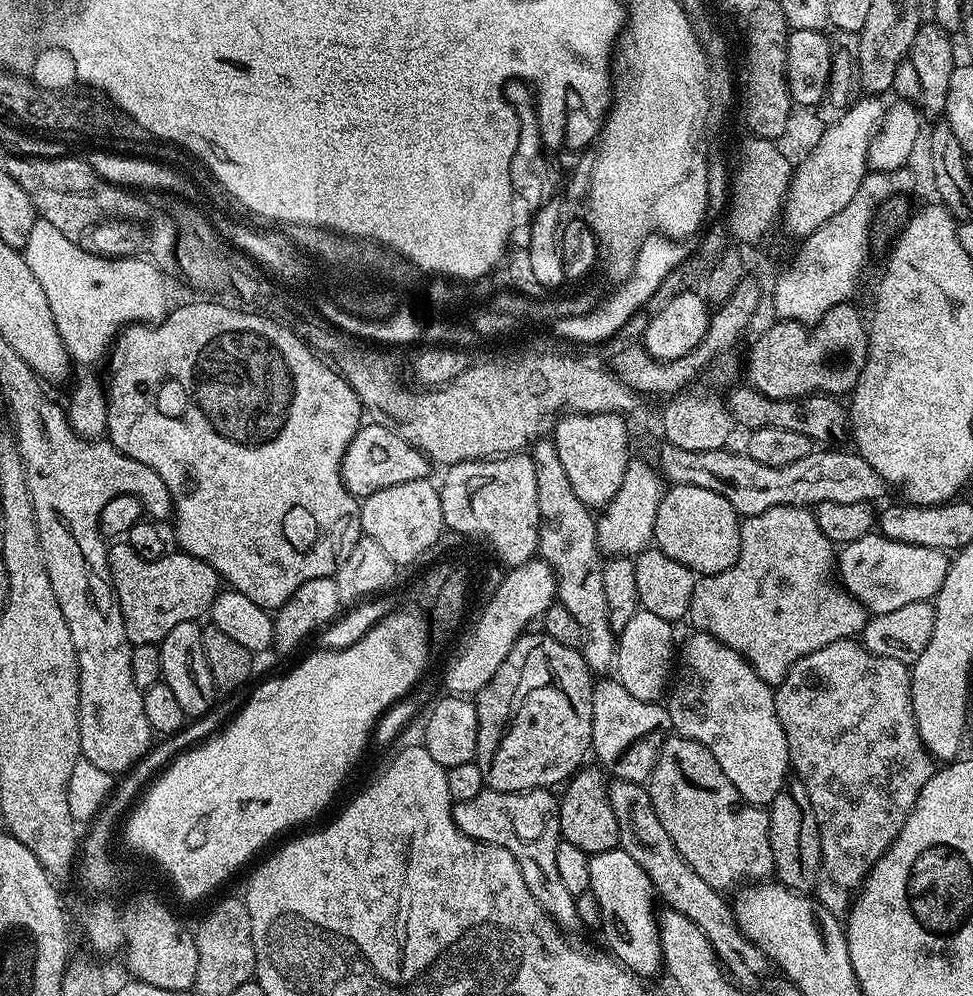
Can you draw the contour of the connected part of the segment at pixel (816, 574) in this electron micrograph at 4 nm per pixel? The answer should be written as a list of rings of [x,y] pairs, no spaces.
[[[787,504],[786,506],[774,506],[770,510],[762,510],[762,514],[745,516],[740,521],[740,549],[738,558],[734,566],[722,570],[718,574],[699,577],[694,586],[694,598],[690,598],[690,610],[687,619],[692,620],[692,628],[698,632],[709,632],[714,639],[721,640],[726,646],[730,646],[736,652],[741,652],[754,666],[754,670],[762,682],[773,686],[779,686],[786,678],[786,674],[794,667],[799,660],[806,658],[806,654],[814,654],[814,650],[822,650],[822,646],[830,646],[830,642],[838,642],[849,638],[856,638],[863,633],[868,625],[870,613],[853,596],[845,594],[843,591],[832,589],[832,580],[834,584],[834,569],[838,564],[838,552],[830,538],[822,532],[818,526],[818,518],[811,507],[798,504]]]

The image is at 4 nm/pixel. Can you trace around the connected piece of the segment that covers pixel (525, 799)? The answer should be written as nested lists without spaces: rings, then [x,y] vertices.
[[[535,788],[534,790],[526,790],[525,792],[493,792],[485,790],[482,794],[478,794],[478,798],[470,798],[463,802],[457,803],[454,808],[456,824],[466,835],[472,840],[481,840],[487,844],[497,844],[506,850],[510,850],[510,854],[514,854],[514,858],[518,862],[518,866],[522,870],[522,878],[526,882],[526,886],[530,890],[530,894],[534,894],[534,898],[544,907],[546,914],[551,920],[556,921],[561,929],[577,927],[580,924],[578,910],[576,909],[576,897],[566,890],[566,886],[562,884],[562,878],[558,874],[558,862],[555,861],[556,848],[562,841],[560,835],[560,805],[557,797],[547,788]]]

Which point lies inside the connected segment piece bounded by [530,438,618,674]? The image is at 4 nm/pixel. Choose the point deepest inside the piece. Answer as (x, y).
(569, 543)

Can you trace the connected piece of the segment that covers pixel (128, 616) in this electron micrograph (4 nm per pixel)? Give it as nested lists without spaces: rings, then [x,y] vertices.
[[[116,542],[108,550],[108,569],[116,600],[124,615],[126,638],[134,646],[159,645],[174,626],[199,621],[200,615],[211,609],[216,595],[222,590],[220,575],[209,564],[179,550],[169,551],[154,562],[142,562],[127,542]]]

